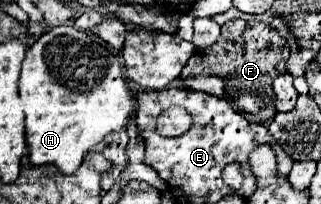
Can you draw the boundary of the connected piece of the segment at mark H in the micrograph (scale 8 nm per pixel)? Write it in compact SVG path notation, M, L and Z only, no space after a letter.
M55 26L27 48L19 76L19 98L25 108L31 164L55 164L63 174L73 174L83 156L109 132L125 128L137 108L117 56L101 40L73 26Z

